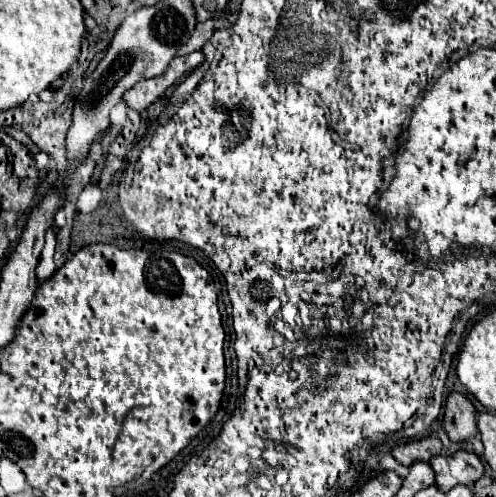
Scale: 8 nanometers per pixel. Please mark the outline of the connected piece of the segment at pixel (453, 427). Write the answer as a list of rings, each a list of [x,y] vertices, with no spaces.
[[[452,392],[446,398],[442,424],[444,424],[444,430],[448,432],[452,442],[462,444],[464,440],[470,440],[472,436],[476,436],[478,434],[476,420],[478,420],[478,412],[466,396]]]

